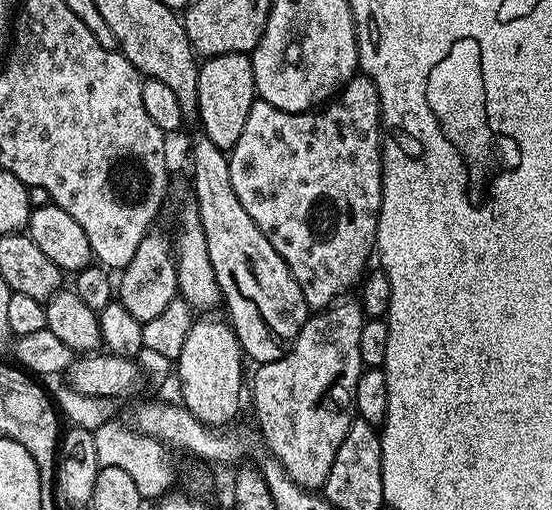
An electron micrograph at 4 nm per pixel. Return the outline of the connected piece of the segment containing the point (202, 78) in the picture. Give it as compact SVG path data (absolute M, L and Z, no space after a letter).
M223 53L210 55L198 66L199 89L197 90L196 118L201 118L200 130L211 142L226 153L232 151L235 141L243 133L247 113L255 101L257 86L253 80L253 60L248 54Z

